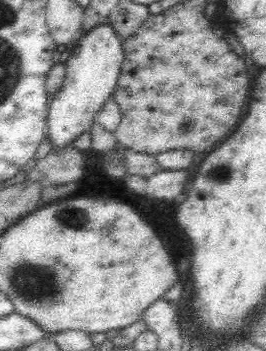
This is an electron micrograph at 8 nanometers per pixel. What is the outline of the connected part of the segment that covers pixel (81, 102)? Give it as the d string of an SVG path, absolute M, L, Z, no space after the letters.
M106 18L100 19L100 24L91 28L79 41L72 45L72 53L65 62L65 81L61 89L53 94L46 115L46 134L51 140L53 148L67 148L82 133L90 131L93 126L94 115L103 107L103 104L112 97L117 89L117 80L124 60L122 41L106 22Z

